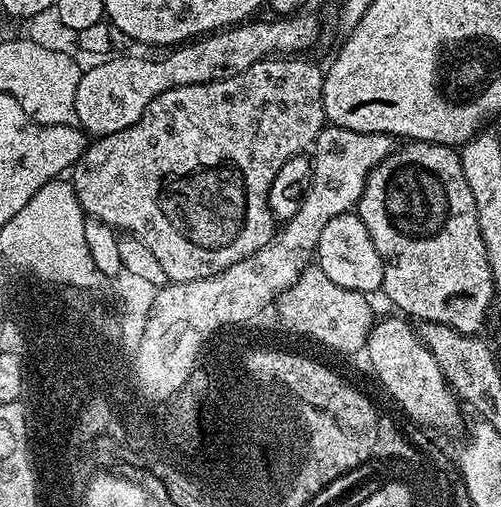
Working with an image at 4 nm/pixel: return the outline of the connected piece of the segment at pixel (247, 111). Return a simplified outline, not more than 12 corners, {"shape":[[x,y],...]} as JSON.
{"shape":[[322,66],[161,93],[73,167],[92,219],[172,283],[277,231],[323,132]]}

